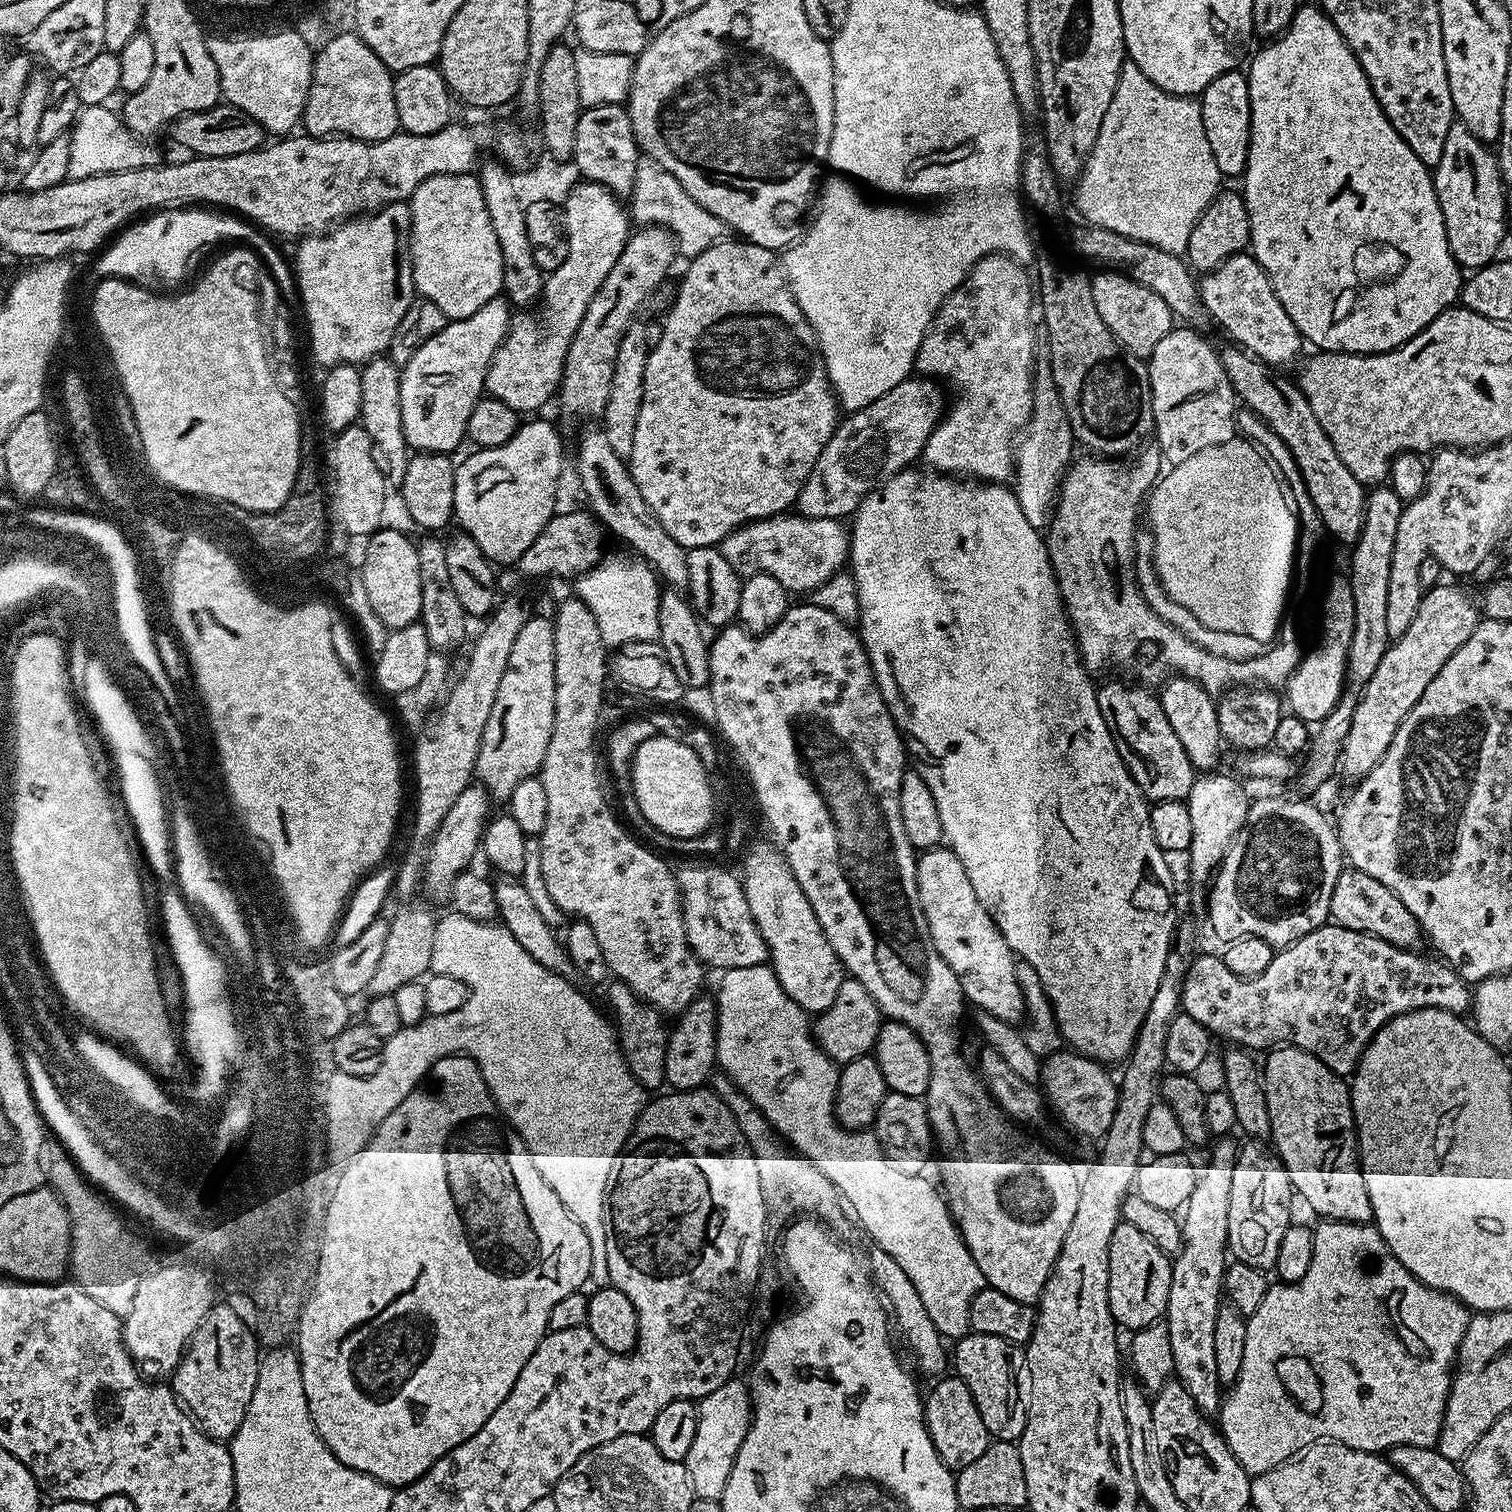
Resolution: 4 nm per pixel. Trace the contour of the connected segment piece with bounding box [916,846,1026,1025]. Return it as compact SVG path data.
M937 846L919 853L916 885L930 938L946 966L954 970L965 1001L969 1005L977 1004L979 1011L994 1014L1002 1022L1019 1025L1025 1019L1026 1009L1016 977L1017 957L982 902L978 902L978 894L974 894L974 886L970 886L970 878L966 878L966 870L951 848Z

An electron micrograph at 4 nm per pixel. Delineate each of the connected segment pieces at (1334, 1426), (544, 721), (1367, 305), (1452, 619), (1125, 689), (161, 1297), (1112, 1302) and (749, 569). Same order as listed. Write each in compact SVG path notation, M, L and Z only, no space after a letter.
M1325 1219L1320 1225L1315 1225L1312 1241L1314 1258L1310 1258L1310 1270L1306 1270L1306 1278L1296 1284L1273 1283L1266 1298L1262 1298L1262 1306L1258 1306L1254 1315L1247 1317L1246 1354L1242 1354L1242 1374L1229 1391L1233 1392L1223 1397L1218 1413L1218 1424L1222 1429L1224 1441L1234 1458L1238 1458L1238 1462L1248 1471L1249 1477L1261 1476L1266 1470L1274 1470L1279 1464L1284 1464L1303 1452L1305 1448L1311 1448L1321 1442L1335 1442L1363 1452L1384 1454L1394 1446L1436 1448L1440 1438L1440 1427L1454 1375L1451 1363L1440 1363L1444 1360L1443 1352L1448 1348L1448 1340L1458 1342L1466 1334L1470 1309L1456 1297L1440 1292L1437 1288L1427 1288L1422 1281L1412 1276L1410 1270L1406 1270L1406 1266L1402 1266L1402 1262L1392 1256L1390 1246L1386 1246L1375 1223L1351 1224L1345 1220Z
M532 614L518 638L514 638L510 662L506 662L506 674L502 674L502 683L494 697L494 706L490 706L490 718L486 718L486 730L482 730L482 742L478 746L474 776L486 785L493 801L506 802L518 782L539 773L546 758L546 746L550 746L553 726L554 626L549 617Z
M1318 6L1312 8L1297 7L1294 18L1290 21L1283 33L1277 35L1275 39L1268 44L1256 57L1252 60L1252 65L1246 68L1248 77L1248 89L1250 90L1250 110L1252 111L1252 129L1250 130L1250 150L1248 151L1248 165L1244 167L1244 175L1242 177L1242 195L1246 202L1246 210L1250 218L1250 241L1251 255L1264 267L1264 273L1268 275L1268 280L1272 284L1272 293L1278 298L1278 302L1286 310L1286 314L1294 322L1294 326L1300 331L1301 337L1305 341L1308 340L1316 350L1325 352L1389 352L1398 346L1402 346L1410 338L1414 338L1414 334L1421 332L1426 326L1430 326L1430 322L1434 322L1434 318L1438 318L1438 314L1442 314L1448 308L1453 307L1460 298L1460 286L1462 283L1462 269L1456 263L1455 258L1450 254L1450 246L1446 238L1446 226L1442 218L1442 210L1438 206L1438 198L1436 197L1436 188L1432 184L1432 172L1429 165L1423 164L1418 158L1418 154L1414 154L1414 150L1410 150L1410 146L1406 146L1406 142L1398 134L1398 130L1394 130L1394 126L1386 118L1386 114L1382 110L1382 106L1376 100L1375 94L1372 92L1370 82L1366 78L1366 74L1362 70L1362 66L1356 61L1356 55L1350 50L1350 46L1342 38L1342 34L1334 26L1332 17L1328 16Z
M1444 587L1427 589L1421 595L1414 622L1410 622L1410 630L1406 630L1406 634L1395 637L1394 643L1386 650L1382 662L1378 662L1378 670L1374 670L1374 674L1368 679L1368 685L1359 693L1350 730L1346 734L1344 745L1340 748L1338 761L1338 772L1341 772L1346 779L1352 780L1351 782L1363 780L1366 774L1370 774L1370 770L1374 770L1374 766L1378 766L1390 742L1394 742L1394 734L1398 726L1404 721L1406 714L1414 710L1414 702L1422 698L1422 690L1426 690L1426 686L1434 682L1434 674L1438 674L1438 670L1446 666L1454 650L1458 650L1458 646L1462 646L1462 642L1466 642L1466 638L1470 638L1470 634L1474 634L1474 630L1480 625L1482 613L1477 601L1475 599L1472 601L1460 588Z
M1112 680L1097 687L1096 697L1098 710L1102 710L1102 718L1106 718L1106 726L1114 738L1114 746L1118 746L1122 762L1146 799L1149 802L1187 801L1198 772L1193 768L1182 742L1178 742L1178 734L1174 734L1174 726L1170 726L1166 710L1162 710L1159 695L1136 684Z
M191 1262L168 1264L158 1269L153 1276L141 1275L138 1294L134 1294L134 1306L123 1317L122 1323L124 1344L145 1377L171 1377L180 1365L188 1341L217 1303L216 1292L218 1294L213 1273Z
M1120 1223L1110 1234L1110 1270L1108 1271L1108 1305L1112 1319L1121 1329L1148 1328L1163 1317L1170 1298L1172 1260L1142 1230Z
M790 515L750 520L735 528L718 547L722 558L726 558L742 578L765 572L776 578L789 593L811 594L849 563L850 532L845 525L844 528L840 525L843 523L839 519Z

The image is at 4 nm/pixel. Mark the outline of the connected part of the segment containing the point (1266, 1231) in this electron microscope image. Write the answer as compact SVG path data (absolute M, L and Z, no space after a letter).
M1244 1142L1236 1154L1234 1178L1230 1178L1230 1230L1228 1231L1229 1253L1239 1263L1261 1270L1276 1267L1278 1246L1293 1223L1292 1200L1294 1189L1290 1174L1285 1170L1280 1157L1264 1149L1260 1142Z

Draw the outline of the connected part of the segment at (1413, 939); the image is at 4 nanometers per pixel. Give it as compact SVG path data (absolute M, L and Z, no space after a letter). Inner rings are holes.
M1348 866L1338 874L1338 882L1334 882L1334 894L1330 894L1330 916L1335 923L1350 930L1365 932L1371 936L1382 938L1396 948L1412 950L1422 940L1420 924L1406 910L1402 898L1394 894L1378 878L1370 878L1370 874L1362 874L1362 870Z

